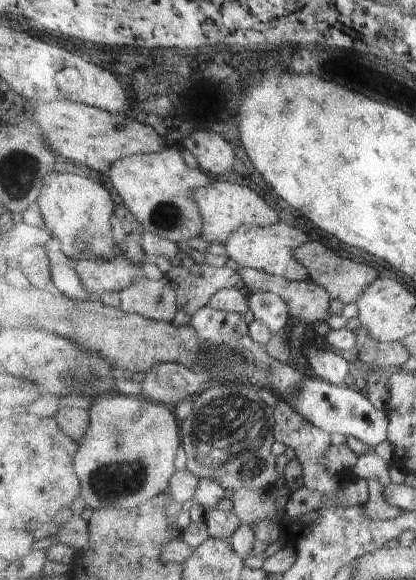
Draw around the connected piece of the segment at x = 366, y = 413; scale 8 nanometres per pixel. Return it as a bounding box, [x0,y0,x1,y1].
[292,372,389,446]

